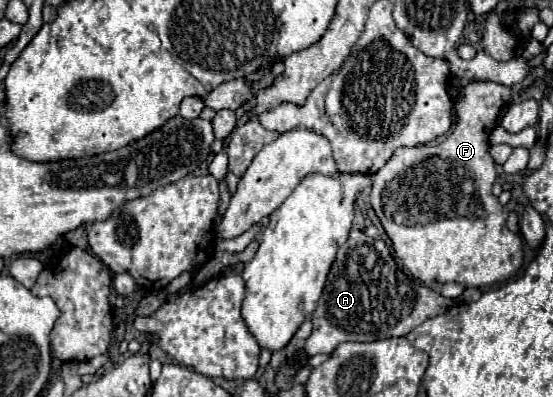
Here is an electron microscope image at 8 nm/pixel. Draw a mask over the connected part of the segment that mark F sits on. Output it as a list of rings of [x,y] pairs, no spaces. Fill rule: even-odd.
[[[473,80],[461,88],[455,100],[457,122],[453,132],[439,144],[423,144],[413,148],[397,148],[389,162],[371,174],[371,206],[381,220],[395,256],[423,284],[457,282],[463,286],[491,286],[509,280],[523,264],[521,236],[507,228],[507,212],[493,196],[491,188],[497,178],[495,160],[489,154],[489,134],[499,122],[499,114],[511,102],[511,88],[497,82]]]

